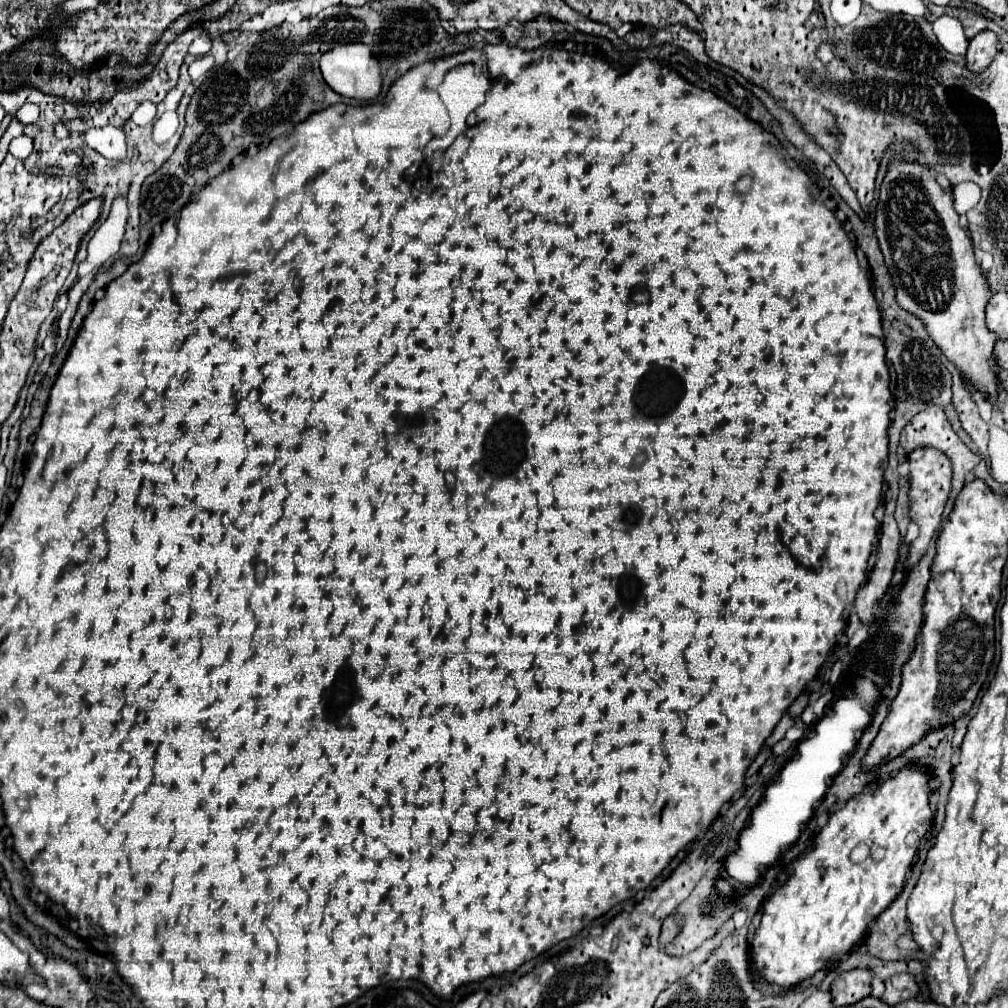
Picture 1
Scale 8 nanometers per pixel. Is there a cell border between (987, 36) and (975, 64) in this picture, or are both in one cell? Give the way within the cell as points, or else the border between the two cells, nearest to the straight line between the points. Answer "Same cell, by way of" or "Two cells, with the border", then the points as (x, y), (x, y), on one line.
Same cell, by way of (985, 58)

